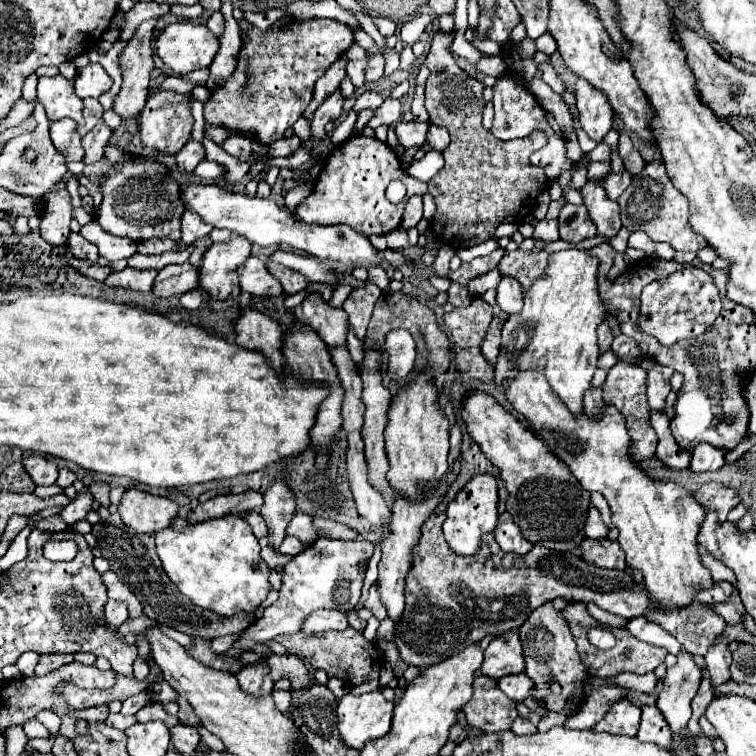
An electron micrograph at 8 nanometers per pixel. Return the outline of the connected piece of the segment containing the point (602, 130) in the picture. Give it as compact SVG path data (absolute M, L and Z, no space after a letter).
M577 80L575 86L577 96L577 110L579 110L579 124L583 132L595 140L601 142L603 136L613 128L613 110L607 102L607 96L589 86L585 80Z

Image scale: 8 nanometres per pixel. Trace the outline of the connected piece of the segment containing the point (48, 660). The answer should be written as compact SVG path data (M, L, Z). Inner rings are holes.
M41 654L39 664L35 668L35 674L37 676L45 676L45 674L57 670L63 664L69 664L69 662L73 662L71 654Z

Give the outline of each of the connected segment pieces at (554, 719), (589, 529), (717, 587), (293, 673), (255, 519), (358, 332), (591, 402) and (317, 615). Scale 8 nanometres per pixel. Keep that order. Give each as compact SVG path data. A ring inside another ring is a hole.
M549 712L545 717L540 720L537 725L537 729L539 732L547 732L554 726L563 725L567 718L568 715L566 713Z
M591 504L589 506L589 516L587 516L587 522L585 522L585 536L601 540L601 538L607 536L607 532L609 532L609 528L603 524L599 510Z
M719 582L719 584L713 584L713 588L699 592L697 602L703 602L703 604L709 604L709 602L725 602L733 594L733 590L735 590L733 584Z
M271 654L267 658L269 666L271 666L271 678L273 682L281 680L281 678L287 678L291 680L291 690L295 694L301 694L305 688L311 686L311 674L309 674L309 668L305 666L305 662L297 656L277 656L277 654Z
M247 512L245 522L251 526L251 530L253 530L253 534L255 534L257 538L267 536L267 524L265 524L265 520L263 520L261 514L257 514L257 512Z
M367 282L367 286L355 288L353 296L349 296L343 304L343 310L349 316L349 324L355 330L355 336L359 340L365 340L365 330L371 318L371 310L379 296L381 296L381 290L375 284Z
M589 388L587 394L585 394L585 414L589 418L595 418L597 420L597 418L601 418L603 408L605 408L605 402L601 398L601 388L597 388L597 390Z
M317 610L303 622L303 632L327 632L327 630L345 630L349 628L347 614L337 610Z

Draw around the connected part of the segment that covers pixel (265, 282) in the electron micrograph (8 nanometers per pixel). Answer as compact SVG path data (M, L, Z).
M249 256L245 264L237 268L237 276L241 282L241 288L249 296L279 296L283 292L281 284L271 276L271 272L265 268L263 258Z

